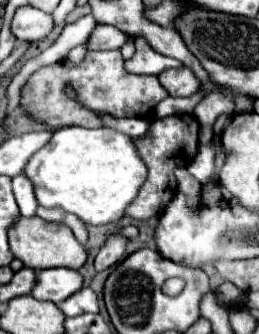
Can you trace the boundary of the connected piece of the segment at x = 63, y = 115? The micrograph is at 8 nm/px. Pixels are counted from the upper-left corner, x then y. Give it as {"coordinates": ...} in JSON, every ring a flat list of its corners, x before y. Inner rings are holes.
{"coordinates":[[88,50,80,64,60,60,38,68,22,88,20,106,28,110,30,118,54,130,66,126,102,128,102,114,110,114,112,118,146,118,166,96,168,92,160,86,158,78,126,72,120,50],[66,86,74,88,76,98,66,96]]}

